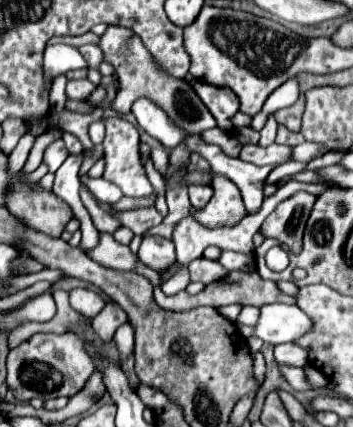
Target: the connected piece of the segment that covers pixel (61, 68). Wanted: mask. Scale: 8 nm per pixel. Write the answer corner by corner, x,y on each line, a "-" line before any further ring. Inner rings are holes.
54,44
46,46
44,50
44,78
48,84
52,84
58,76
66,74
68,70
78,70
86,68
86,62
78,48
68,46
68,44

